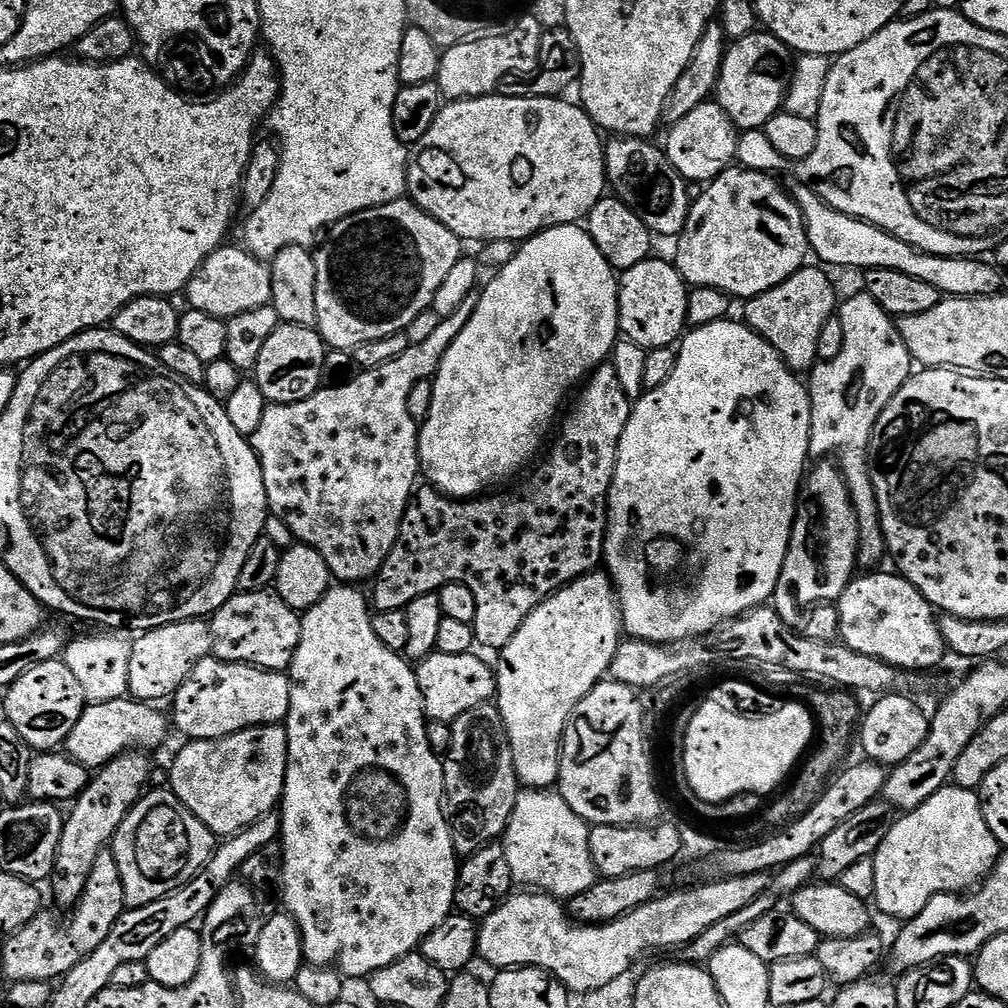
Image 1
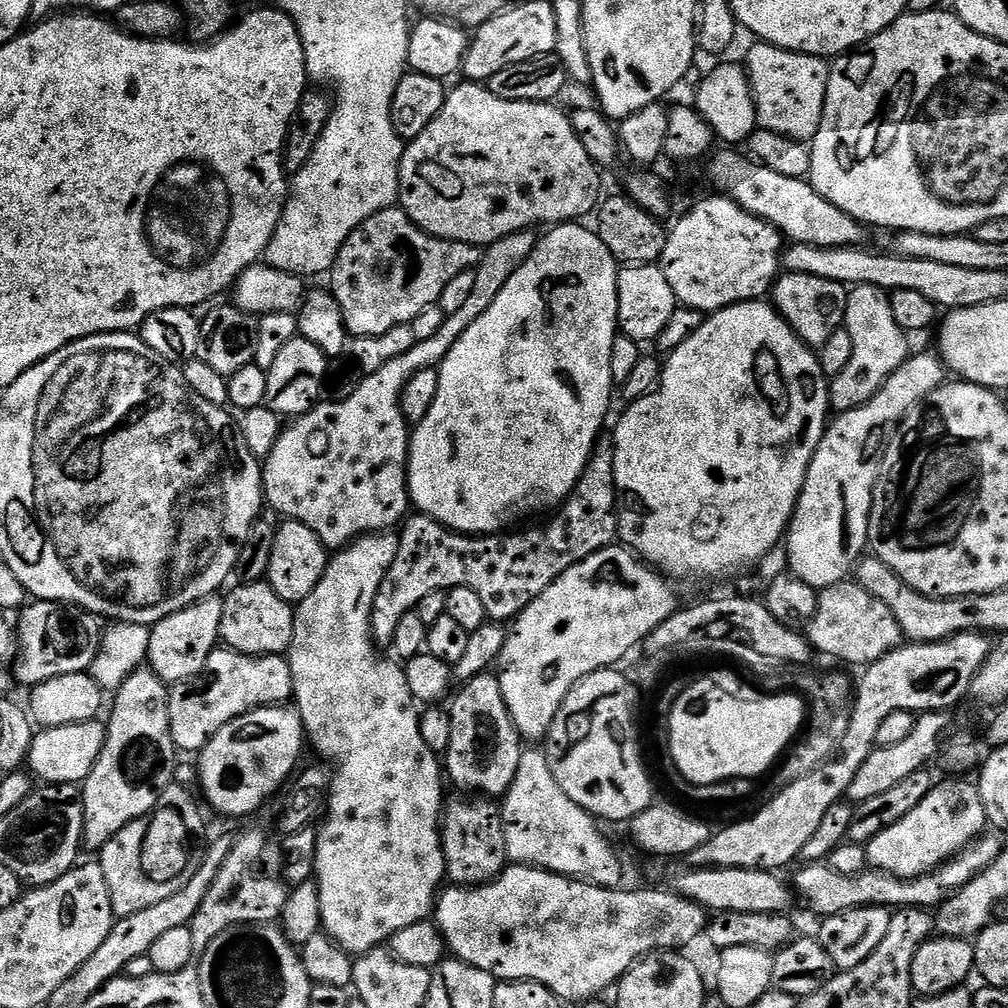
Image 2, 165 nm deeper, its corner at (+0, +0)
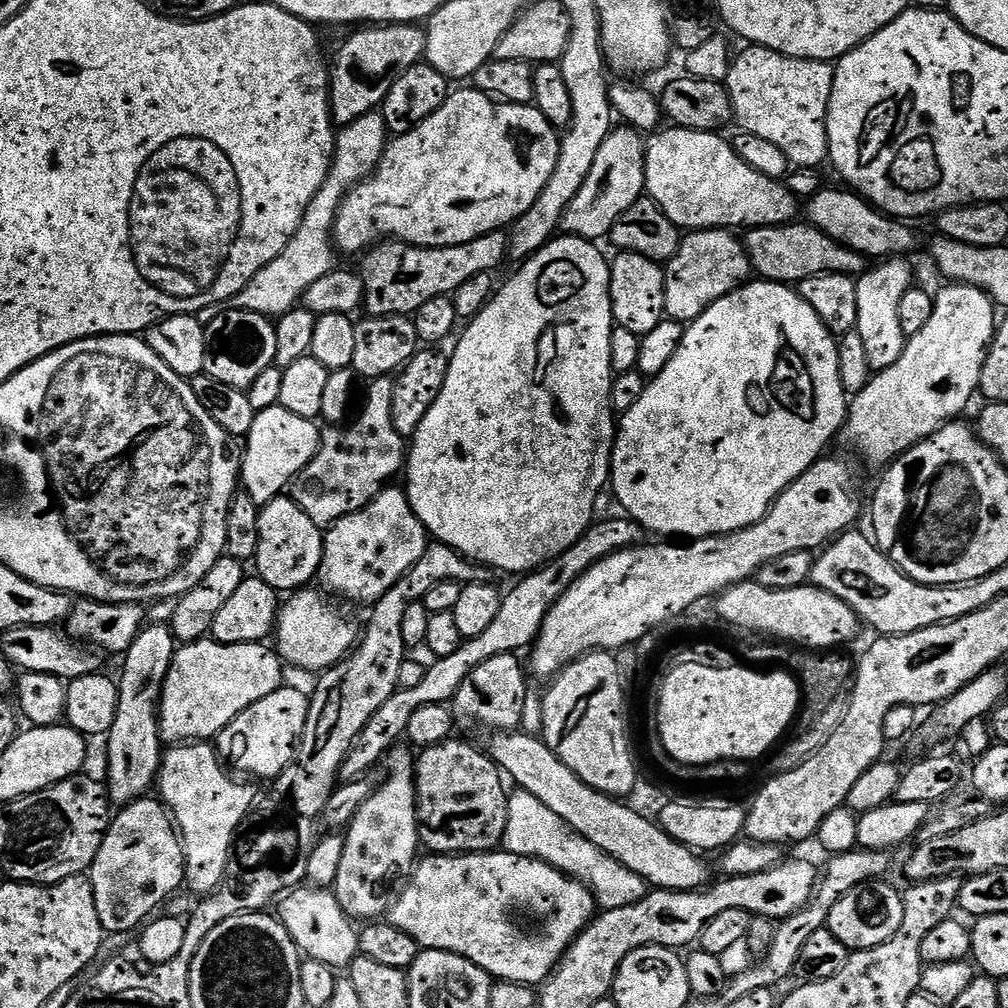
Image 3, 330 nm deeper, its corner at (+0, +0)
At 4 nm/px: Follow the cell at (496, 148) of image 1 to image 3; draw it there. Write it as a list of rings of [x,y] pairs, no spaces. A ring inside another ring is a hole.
[[[471,86],[457,88],[460,88],[457,92],[456,89],[449,91],[444,105],[434,114],[430,114],[426,122],[414,126],[414,130],[406,134],[395,137],[384,149],[384,156],[376,171],[344,195],[336,215],[336,224],[332,227],[332,239],[341,253],[344,251],[364,254],[389,238],[402,244],[415,244],[417,248],[449,248],[459,244],[469,244],[474,238],[515,225],[517,218],[526,214],[530,206],[534,206],[538,194],[542,194],[546,182],[550,182],[550,174],[554,174],[554,166],[558,162],[561,137],[557,129],[553,128],[550,122],[546,122],[546,118],[532,104],[506,104]]]

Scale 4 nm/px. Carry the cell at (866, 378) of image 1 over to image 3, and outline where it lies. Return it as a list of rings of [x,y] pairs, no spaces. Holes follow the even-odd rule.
[[[888,258],[877,268],[869,267],[856,280],[858,290],[858,322],[855,331],[862,334],[866,342],[866,358],[870,358],[873,373],[886,370],[898,362],[904,353],[906,337],[902,330],[902,318],[898,318],[898,306],[902,306],[902,294],[913,287],[912,268],[904,258]]]

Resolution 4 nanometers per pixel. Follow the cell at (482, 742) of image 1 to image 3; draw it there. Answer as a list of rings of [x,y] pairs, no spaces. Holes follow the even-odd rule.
[[[498,654],[498,658],[482,662],[482,666],[478,666],[478,670],[474,670],[474,674],[470,674],[466,682],[462,682],[454,701],[455,711],[461,721],[477,720],[488,728],[494,728],[497,733],[520,728],[522,708],[530,687],[525,665],[524,668],[520,665],[520,659],[516,654]]]

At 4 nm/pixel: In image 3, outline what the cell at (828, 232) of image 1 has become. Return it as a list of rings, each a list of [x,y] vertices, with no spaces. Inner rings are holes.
[[[675,126],[666,128],[657,131],[647,141],[644,150],[644,186],[650,199],[664,211],[666,218],[670,218],[670,222],[674,222],[677,228],[751,230],[791,224],[797,219],[796,196],[787,188],[787,183],[766,178],[766,174],[758,174],[754,166],[746,166],[746,162],[742,162],[742,158],[736,153],[735,147],[729,141],[727,144],[723,140],[723,135]]]

